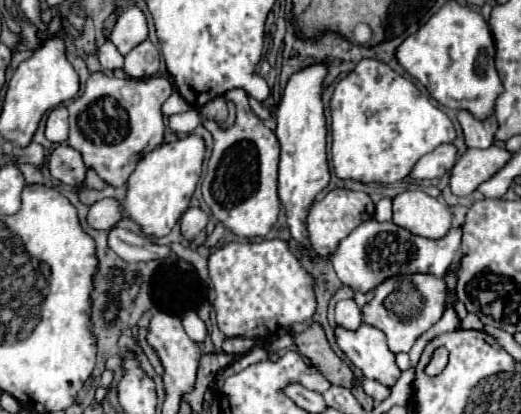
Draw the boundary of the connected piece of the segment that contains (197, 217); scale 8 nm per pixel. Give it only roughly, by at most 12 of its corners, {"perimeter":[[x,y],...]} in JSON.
{"perimeter":[[190,207],[180,219],[184,239],[206,227],[208,215],[200,207]]}

